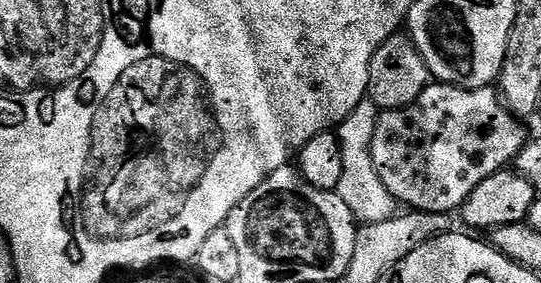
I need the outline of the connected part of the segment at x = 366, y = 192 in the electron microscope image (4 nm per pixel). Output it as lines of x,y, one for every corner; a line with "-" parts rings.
371,97
363,99
353,112
337,128
337,137
341,144
341,161
344,171
341,172
341,184
337,193
345,204
349,204
349,212
353,212
356,223
377,224
396,217
397,203
395,197
381,184
381,176
377,176
377,164
373,164
373,132
377,132
377,120
380,109

